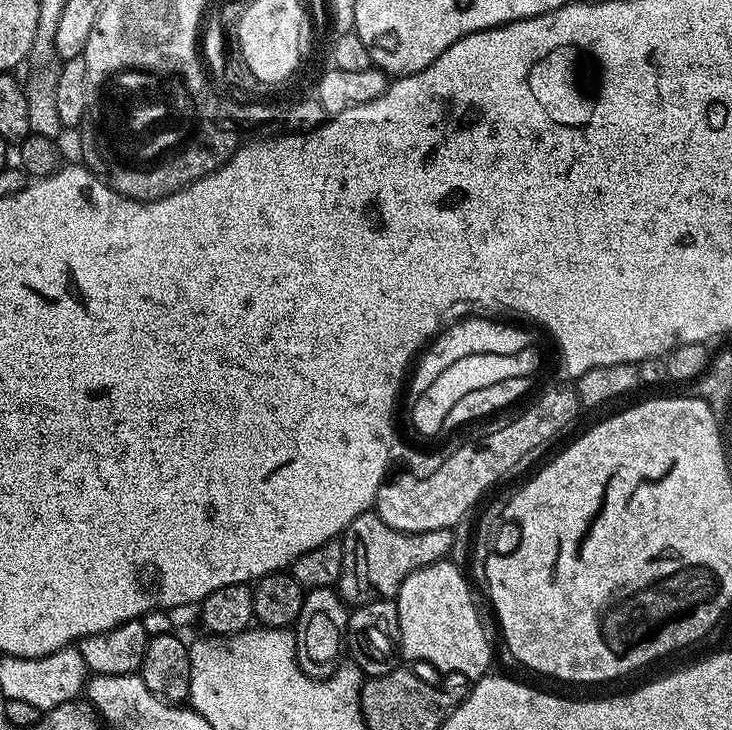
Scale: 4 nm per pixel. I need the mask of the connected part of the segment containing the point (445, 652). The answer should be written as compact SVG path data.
M443 559L420 568L402 582L394 597L400 627L400 650L407 659L409 656L412 660L421 660L437 668L440 674L462 674L469 682L475 682L489 675L492 644L484 633L480 612L472 601L469 577L448 563Z

